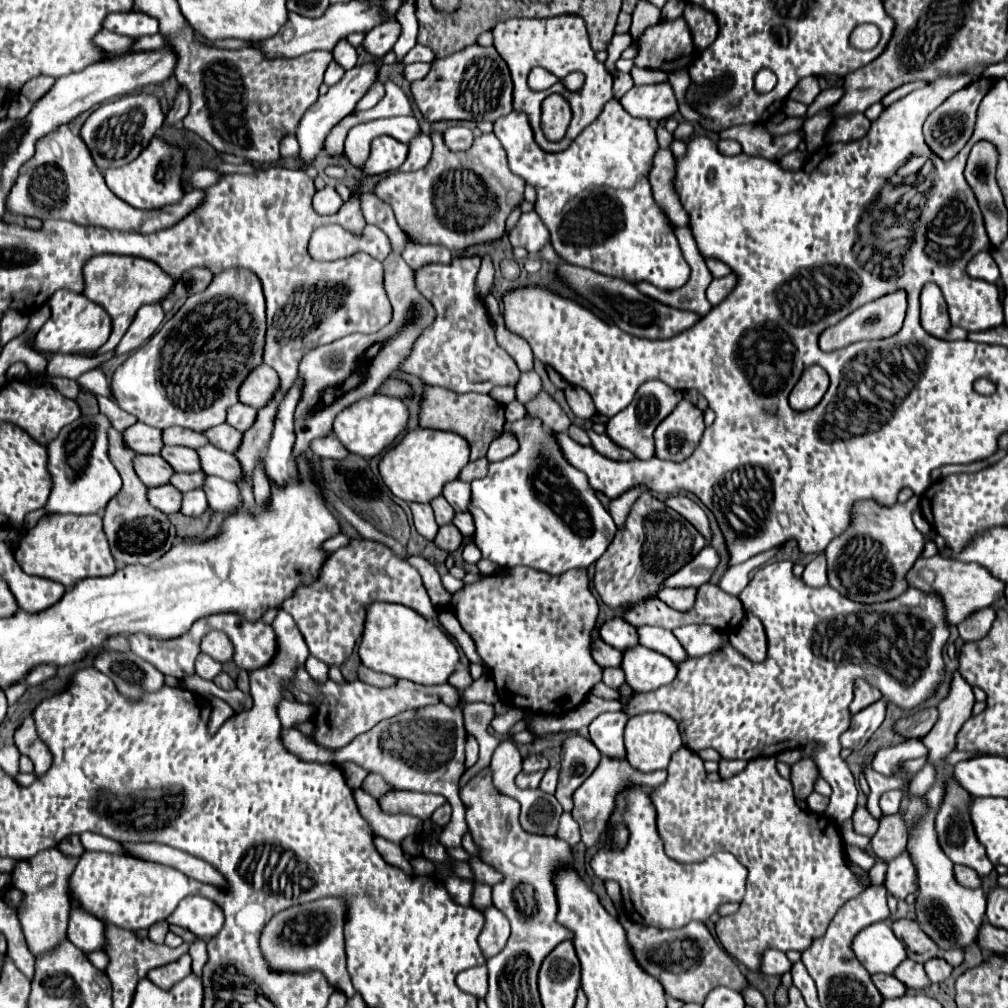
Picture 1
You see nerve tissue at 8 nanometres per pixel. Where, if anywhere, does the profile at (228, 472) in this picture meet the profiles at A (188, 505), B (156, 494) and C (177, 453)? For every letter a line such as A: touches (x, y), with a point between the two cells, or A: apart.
A: apart
B: apart
C: touches (198, 460)

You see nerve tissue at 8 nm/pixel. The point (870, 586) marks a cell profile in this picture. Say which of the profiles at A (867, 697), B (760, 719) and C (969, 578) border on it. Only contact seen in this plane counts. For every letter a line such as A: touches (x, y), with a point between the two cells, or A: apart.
A: apart
B: touches (863, 602)
C: touches (905, 578)

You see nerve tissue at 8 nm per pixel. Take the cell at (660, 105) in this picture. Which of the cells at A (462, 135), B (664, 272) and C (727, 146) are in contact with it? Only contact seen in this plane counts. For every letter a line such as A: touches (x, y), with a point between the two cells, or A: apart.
A: apart
B: touches (631, 114)
C: apart

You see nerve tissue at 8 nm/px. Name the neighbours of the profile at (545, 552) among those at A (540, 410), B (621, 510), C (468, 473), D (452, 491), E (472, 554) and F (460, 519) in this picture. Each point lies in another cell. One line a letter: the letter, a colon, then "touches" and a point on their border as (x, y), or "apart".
A: touches (542, 422)
B: touches (612, 518)
C: touches (482, 477)
D: touches (470, 496)
E: touches (477, 548)
F: touches (473, 522)

